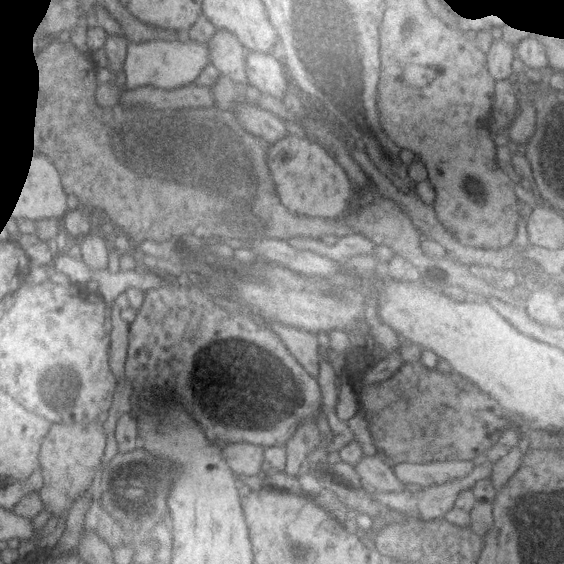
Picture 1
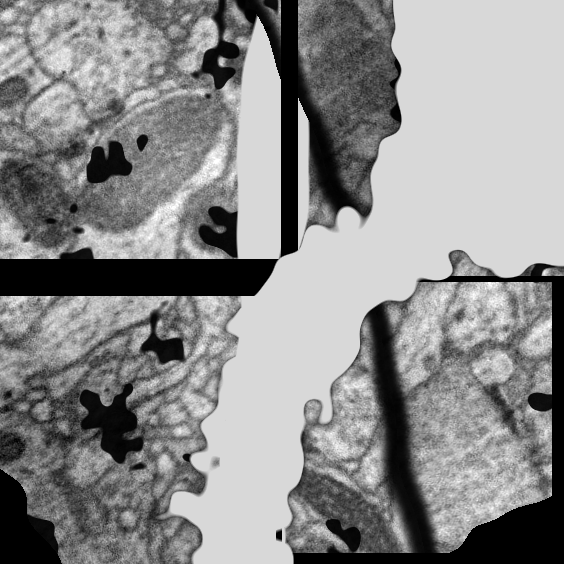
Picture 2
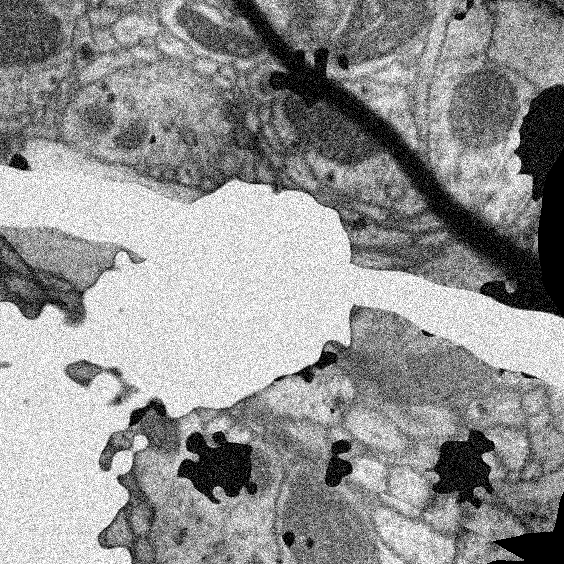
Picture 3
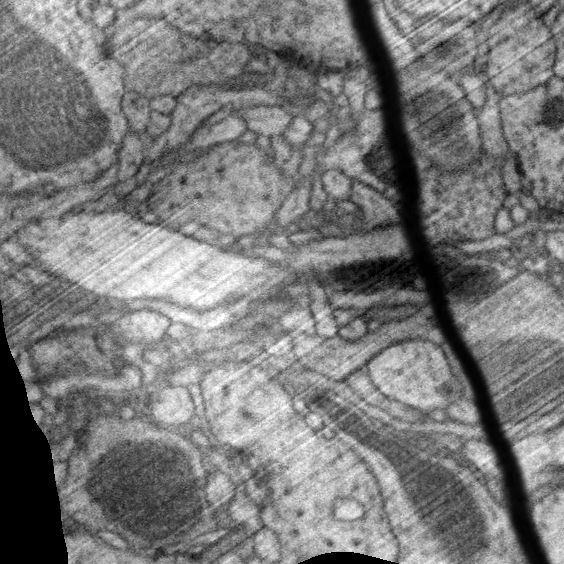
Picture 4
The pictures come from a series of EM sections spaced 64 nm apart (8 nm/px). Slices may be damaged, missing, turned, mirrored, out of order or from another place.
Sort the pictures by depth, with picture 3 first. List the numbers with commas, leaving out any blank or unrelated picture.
3, 1, 4, 2

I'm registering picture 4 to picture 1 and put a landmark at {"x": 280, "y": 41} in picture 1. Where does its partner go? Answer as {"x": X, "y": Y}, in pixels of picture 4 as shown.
{"x": 491, "y": 497}

